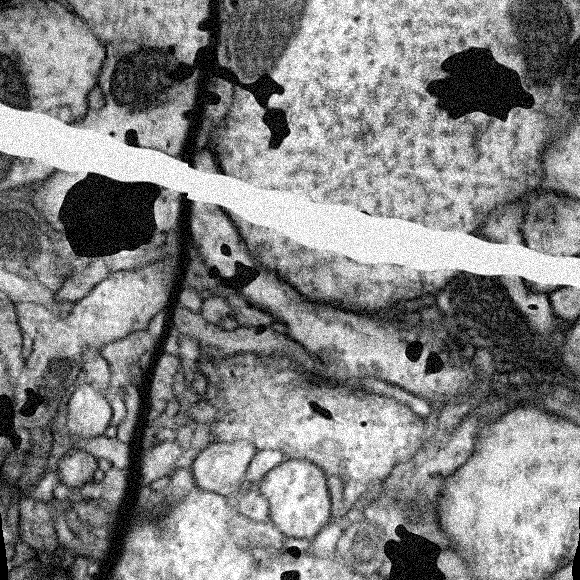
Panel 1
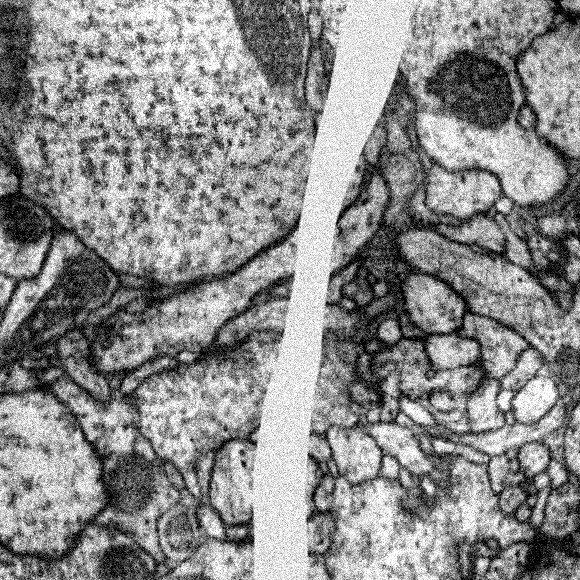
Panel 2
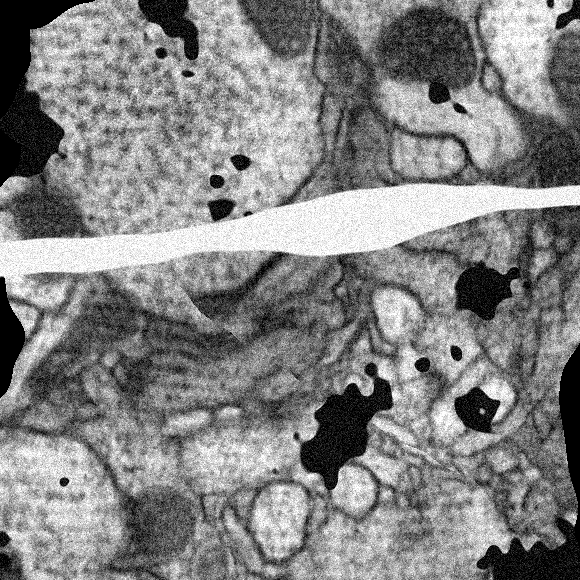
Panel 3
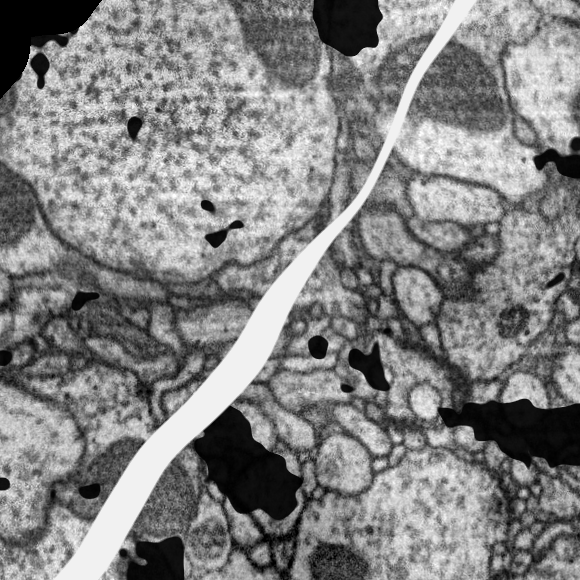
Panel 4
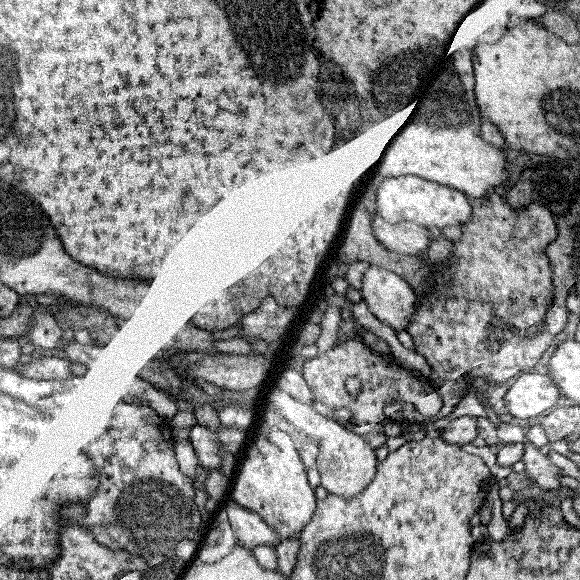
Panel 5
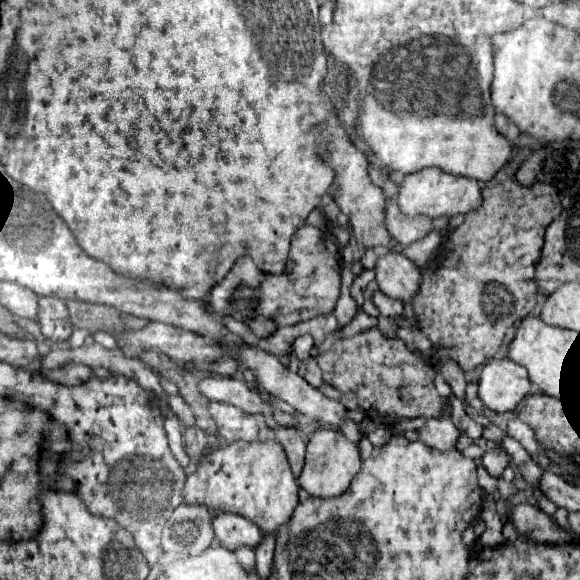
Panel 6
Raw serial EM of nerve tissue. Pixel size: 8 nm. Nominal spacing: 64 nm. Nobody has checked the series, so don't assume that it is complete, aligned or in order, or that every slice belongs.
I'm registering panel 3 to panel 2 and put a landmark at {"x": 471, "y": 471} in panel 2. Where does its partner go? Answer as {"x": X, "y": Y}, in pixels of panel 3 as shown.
{"x": 473, "y": 495}

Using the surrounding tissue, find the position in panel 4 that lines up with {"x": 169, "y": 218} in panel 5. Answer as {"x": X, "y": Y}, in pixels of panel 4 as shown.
{"x": 175, "y": 215}

